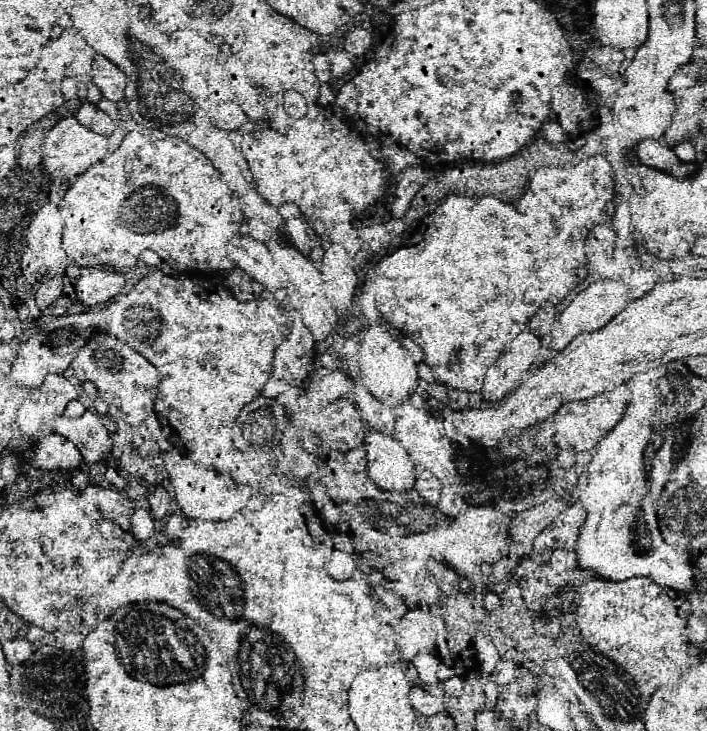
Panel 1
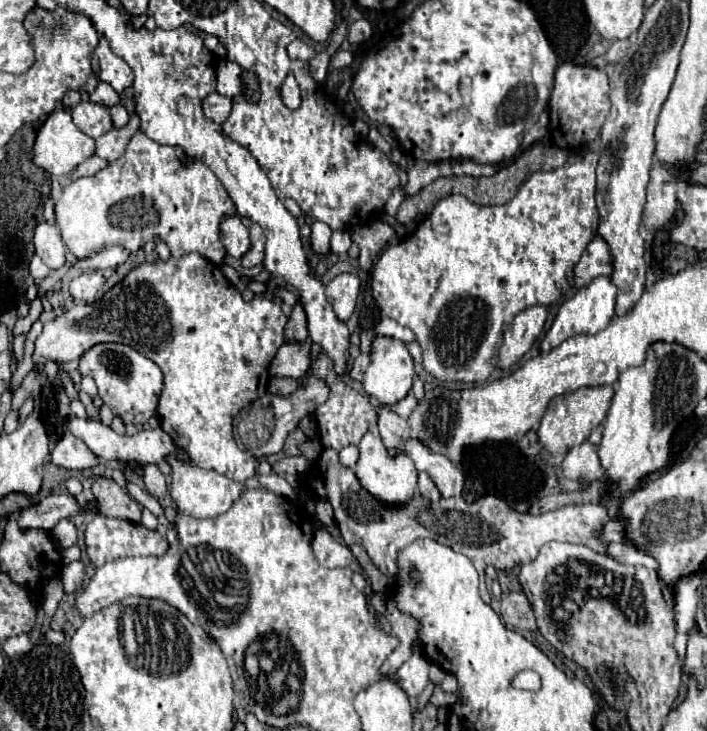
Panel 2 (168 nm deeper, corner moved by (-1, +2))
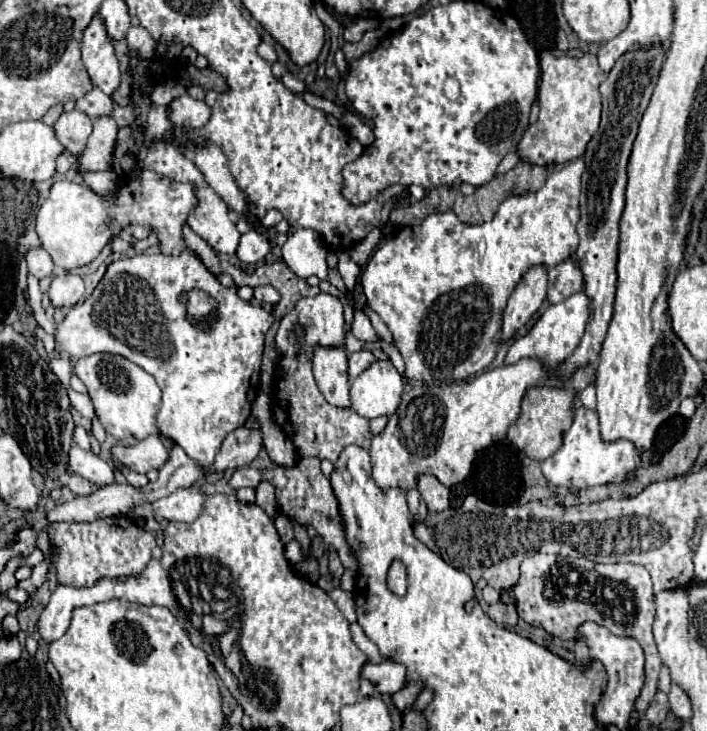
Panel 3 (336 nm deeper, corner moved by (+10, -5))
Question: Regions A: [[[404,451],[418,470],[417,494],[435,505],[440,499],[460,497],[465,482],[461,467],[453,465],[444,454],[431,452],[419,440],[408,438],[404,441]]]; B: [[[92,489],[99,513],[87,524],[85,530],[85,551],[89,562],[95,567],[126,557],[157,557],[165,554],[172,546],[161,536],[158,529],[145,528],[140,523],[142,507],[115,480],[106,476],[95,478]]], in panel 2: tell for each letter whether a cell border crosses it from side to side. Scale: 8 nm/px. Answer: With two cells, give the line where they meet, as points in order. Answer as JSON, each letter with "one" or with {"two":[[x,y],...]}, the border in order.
{"A":{"two":[[418,471],[422,470],[433,481],[442,498]]},"B":{"two":[[99,513],[119,518],[139,523]]}}

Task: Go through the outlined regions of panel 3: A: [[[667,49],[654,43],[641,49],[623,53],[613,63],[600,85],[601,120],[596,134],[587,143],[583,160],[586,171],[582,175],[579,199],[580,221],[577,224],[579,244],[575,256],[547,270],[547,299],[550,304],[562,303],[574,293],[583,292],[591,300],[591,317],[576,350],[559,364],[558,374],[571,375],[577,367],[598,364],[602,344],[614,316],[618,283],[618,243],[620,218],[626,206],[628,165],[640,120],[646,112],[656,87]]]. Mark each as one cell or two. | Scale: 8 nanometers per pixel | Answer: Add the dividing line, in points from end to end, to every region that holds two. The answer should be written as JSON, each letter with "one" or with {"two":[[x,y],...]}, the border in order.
{"A":{"two":[[574,256],[584,277],[583,291]]}}

